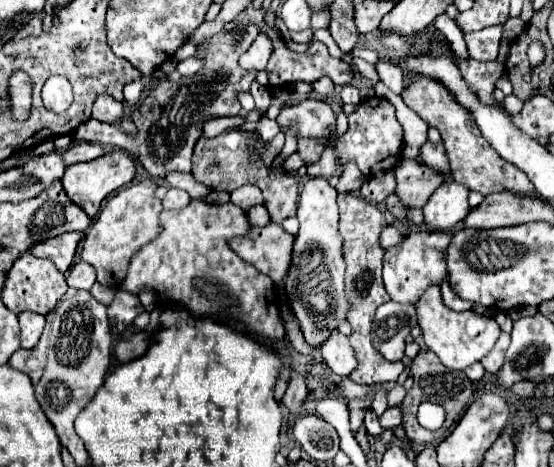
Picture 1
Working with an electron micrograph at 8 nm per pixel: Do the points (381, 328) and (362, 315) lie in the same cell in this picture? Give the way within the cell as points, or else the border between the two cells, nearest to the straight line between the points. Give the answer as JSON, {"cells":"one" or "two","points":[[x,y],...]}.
{"cells":"two","points":[[390,300],[376,309],[372,323],[371,338],[373,346],[386,361],[391,361],[392,363],[401,361]]}

